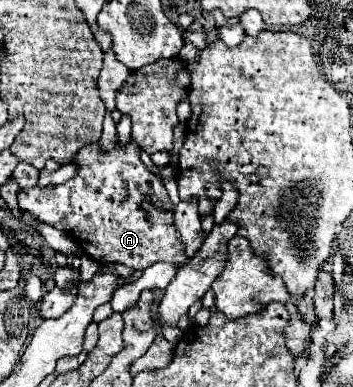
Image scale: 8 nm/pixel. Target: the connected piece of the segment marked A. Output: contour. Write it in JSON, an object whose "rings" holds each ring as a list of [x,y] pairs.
{"rings":[[[129,141],[125,147],[117,145],[115,149],[103,153],[103,151],[99,151],[97,143],[91,143],[91,145],[85,145],[83,149],[79,149],[75,161],[79,163],[79,173],[71,181],[57,185],[53,189],[33,187],[33,189],[19,191],[17,201],[19,201],[19,209],[23,211],[21,221],[25,225],[29,225],[33,229],[35,227],[33,219],[39,219],[39,221],[53,225],[55,229],[65,231],[79,243],[79,247],[85,255],[93,257],[101,265],[111,263],[111,261],[121,261],[131,269],[147,269],[149,265],[153,265],[157,261],[167,261],[167,263],[175,263],[175,265],[187,263],[187,259],[183,255],[183,245],[181,245],[175,225],[173,225],[173,205],[169,201],[167,189],[139,159],[139,145]]]}

